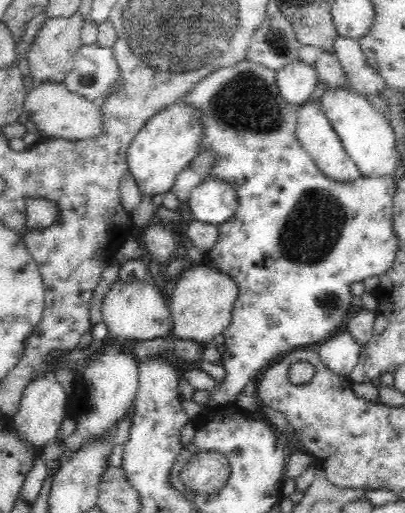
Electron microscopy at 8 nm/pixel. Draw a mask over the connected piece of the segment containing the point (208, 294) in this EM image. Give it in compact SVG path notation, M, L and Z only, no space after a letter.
M189 264L177 279L168 303L174 337L196 343L213 342L217 334L223 334L230 326L233 303L237 296L235 281L205 265L193 264Z

